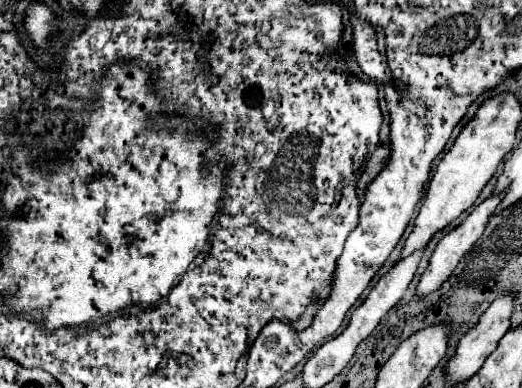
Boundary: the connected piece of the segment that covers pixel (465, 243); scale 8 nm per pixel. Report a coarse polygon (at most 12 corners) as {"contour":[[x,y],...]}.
{"contour":[[491,195],[435,247],[417,295],[437,291],[501,203]]}

